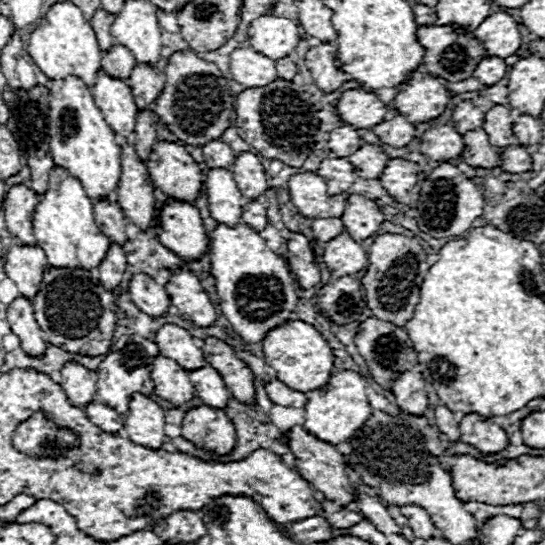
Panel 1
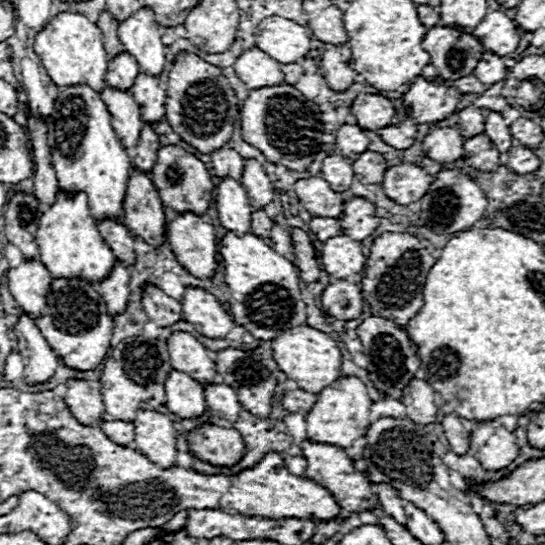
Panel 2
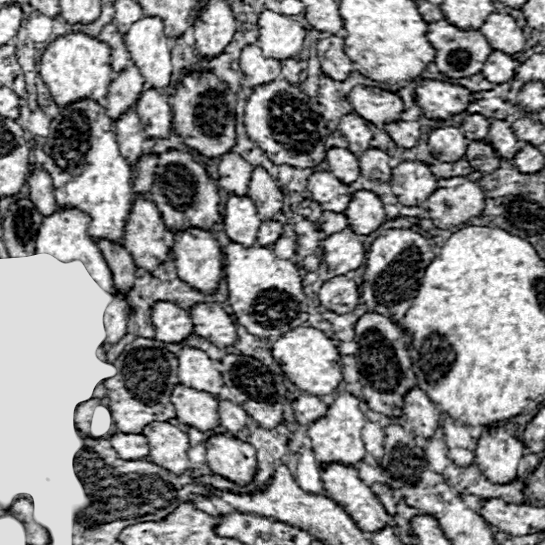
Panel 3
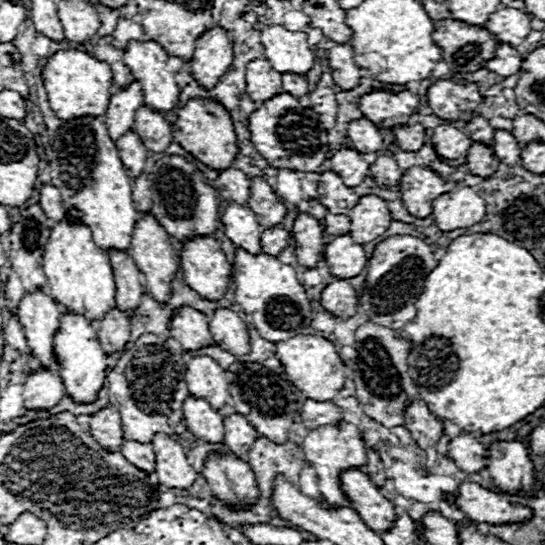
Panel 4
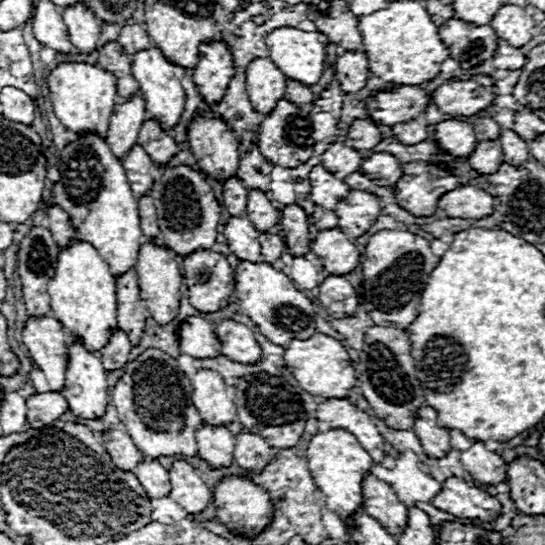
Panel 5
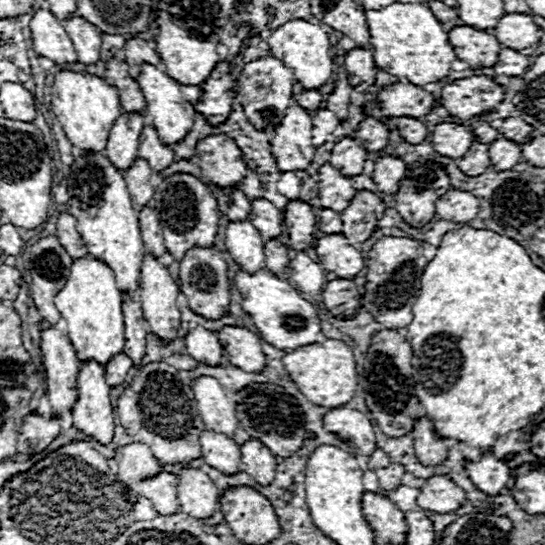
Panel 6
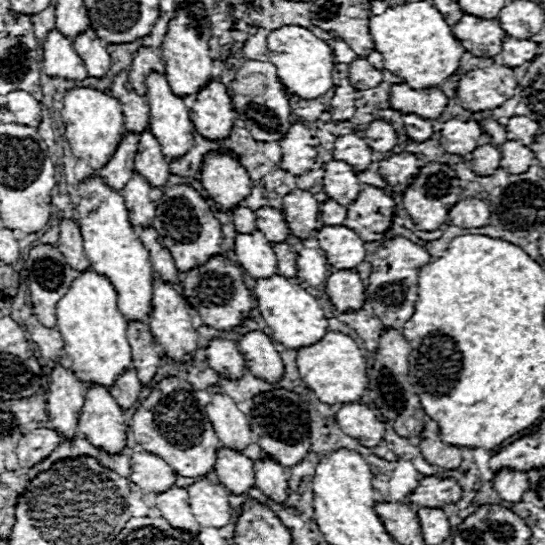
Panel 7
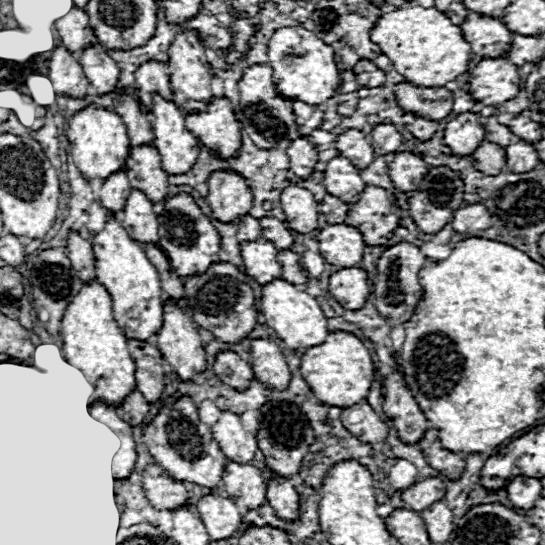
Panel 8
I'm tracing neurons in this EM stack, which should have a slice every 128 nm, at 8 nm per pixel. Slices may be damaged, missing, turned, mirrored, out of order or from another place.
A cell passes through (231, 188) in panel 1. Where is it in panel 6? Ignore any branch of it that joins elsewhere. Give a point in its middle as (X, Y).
(244, 244)

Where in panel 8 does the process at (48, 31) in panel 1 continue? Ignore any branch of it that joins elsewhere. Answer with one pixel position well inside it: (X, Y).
(100, 144)

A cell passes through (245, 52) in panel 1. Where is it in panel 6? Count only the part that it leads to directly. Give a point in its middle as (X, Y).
(267, 89)

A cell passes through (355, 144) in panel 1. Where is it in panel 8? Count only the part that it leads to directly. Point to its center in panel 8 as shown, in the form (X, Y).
(385, 139)

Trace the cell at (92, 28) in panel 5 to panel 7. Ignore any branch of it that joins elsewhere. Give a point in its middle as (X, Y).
(91, 48)

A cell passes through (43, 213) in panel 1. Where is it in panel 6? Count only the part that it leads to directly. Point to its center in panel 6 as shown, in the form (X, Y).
(92, 303)

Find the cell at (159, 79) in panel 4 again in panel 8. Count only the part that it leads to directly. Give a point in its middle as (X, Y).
(178, 148)

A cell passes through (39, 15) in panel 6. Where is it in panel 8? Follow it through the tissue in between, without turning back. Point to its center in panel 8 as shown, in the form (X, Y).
(67, 79)

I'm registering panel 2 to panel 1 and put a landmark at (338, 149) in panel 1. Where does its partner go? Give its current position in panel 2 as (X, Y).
(337, 152)

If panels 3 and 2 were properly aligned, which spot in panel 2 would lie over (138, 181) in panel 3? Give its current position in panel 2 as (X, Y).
(141, 179)

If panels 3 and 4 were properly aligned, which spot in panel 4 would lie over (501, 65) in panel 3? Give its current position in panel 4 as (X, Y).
(503, 60)

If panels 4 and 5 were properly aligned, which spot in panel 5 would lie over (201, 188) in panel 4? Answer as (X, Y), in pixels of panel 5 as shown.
(203, 190)

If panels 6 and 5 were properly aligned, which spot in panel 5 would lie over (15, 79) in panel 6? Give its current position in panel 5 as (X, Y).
(19, 84)

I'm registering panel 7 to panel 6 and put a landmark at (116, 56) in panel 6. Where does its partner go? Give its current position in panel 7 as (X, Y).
(118, 56)

